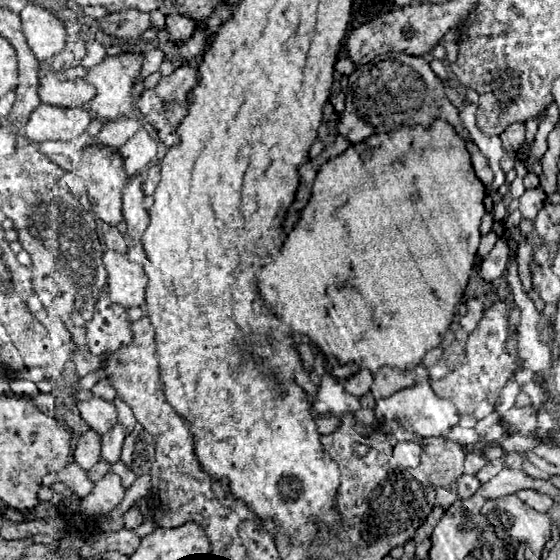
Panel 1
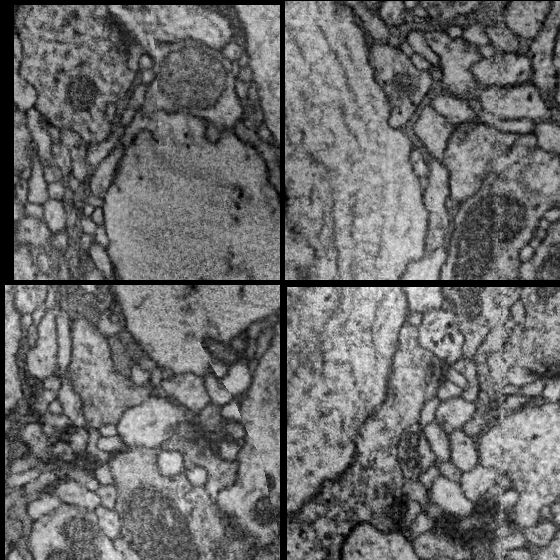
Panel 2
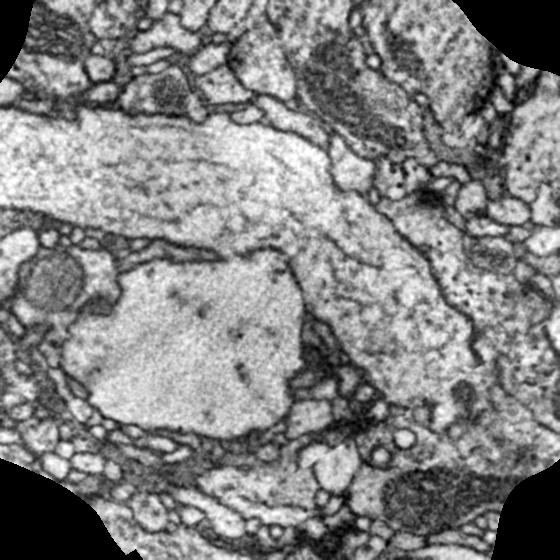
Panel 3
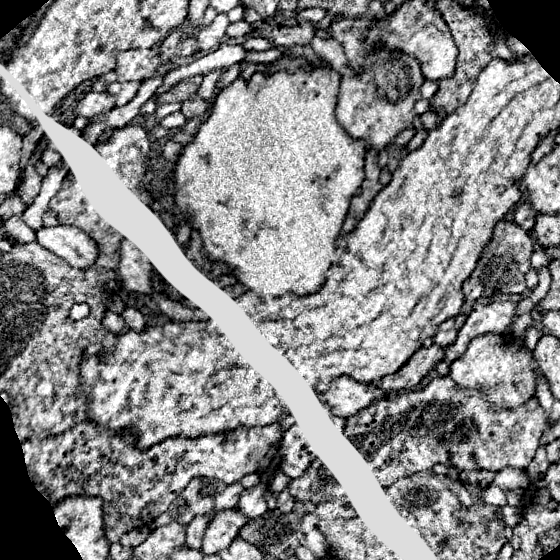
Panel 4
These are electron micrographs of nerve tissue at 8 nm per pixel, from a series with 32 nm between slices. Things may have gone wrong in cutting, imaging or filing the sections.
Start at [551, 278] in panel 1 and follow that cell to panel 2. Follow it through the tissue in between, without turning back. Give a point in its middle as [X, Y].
[33, 291]

